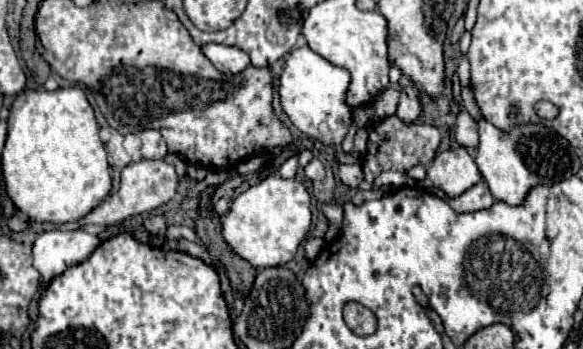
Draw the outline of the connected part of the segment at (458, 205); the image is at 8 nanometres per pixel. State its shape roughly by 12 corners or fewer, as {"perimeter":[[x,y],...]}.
{"perimeter":[[477,182],[461,196],[447,198],[455,212],[477,212],[493,200],[487,184]]}

